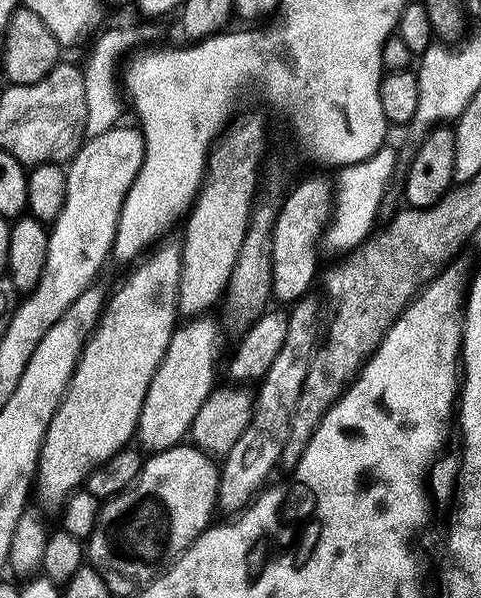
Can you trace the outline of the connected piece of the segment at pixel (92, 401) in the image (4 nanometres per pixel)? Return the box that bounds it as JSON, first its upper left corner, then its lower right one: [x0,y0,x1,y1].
[34,240,182,510]

